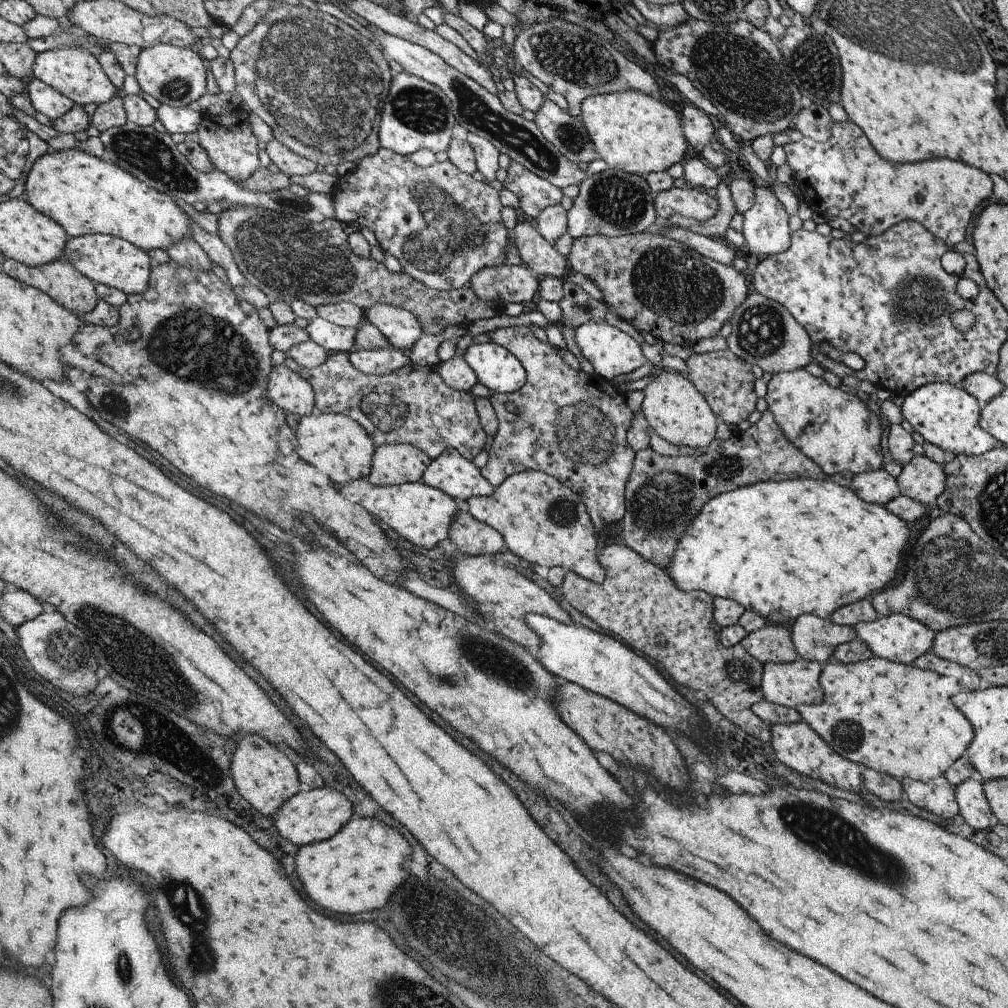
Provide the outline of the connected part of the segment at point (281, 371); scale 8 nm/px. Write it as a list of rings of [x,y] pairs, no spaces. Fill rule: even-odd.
[[[274,365],[269,380],[269,397],[287,413],[303,417],[316,411],[313,385],[285,365]]]

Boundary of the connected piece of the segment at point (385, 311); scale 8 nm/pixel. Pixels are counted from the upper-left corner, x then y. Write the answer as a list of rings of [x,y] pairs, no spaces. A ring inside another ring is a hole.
[[[384,303],[374,305],[366,311],[366,320],[382,331],[392,347],[401,351],[410,350],[423,335],[417,316],[400,307]]]

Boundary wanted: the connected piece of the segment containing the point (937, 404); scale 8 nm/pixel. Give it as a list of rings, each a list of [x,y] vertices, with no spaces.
[[[950,383],[925,384],[913,390],[910,394],[907,394],[901,406],[903,418],[910,422],[915,432],[921,434],[924,440],[930,442],[930,444],[936,444],[936,446],[942,448],[944,452],[953,452],[958,455],[965,454],[970,456],[984,454],[1000,445],[997,438],[988,434],[979,425],[981,409],[982,405],[971,394],[968,394],[961,386],[957,387]]]

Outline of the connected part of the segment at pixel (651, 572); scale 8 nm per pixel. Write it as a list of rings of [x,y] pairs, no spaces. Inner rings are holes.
[[[624,542],[608,544],[598,551],[598,556],[601,565],[605,568],[604,582],[589,581],[572,571],[565,573],[561,584],[562,592],[565,599],[576,610],[594,620],[600,628],[612,634],[618,634],[626,646],[662,664],[666,670],[670,671],[668,676],[672,676],[678,684],[688,688],[694,688],[696,658],[710,658],[714,654],[714,656],[720,656],[720,668],[726,668],[728,658],[722,652],[724,648],[718,644],[718,632],[722,628],[713,617],[713,596],[699,590],[681,591],[666,570],[642,558]]]

